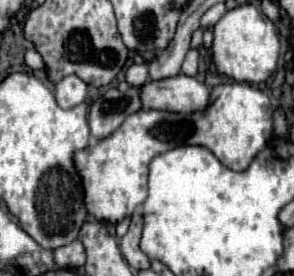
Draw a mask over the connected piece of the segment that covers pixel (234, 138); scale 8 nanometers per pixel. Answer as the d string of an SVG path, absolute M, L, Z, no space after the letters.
M221 84L217 98L199 112L193 114L177 114L177 112L165 112L165 110L139 110L137 114L131 114L125 118L125 122L109 136L103 138L95 148L85 148L75 152L75 166L79 170L79 176L83 180L85 188L85 206L89 214L93 214L99 220L107 220L111 224L121 222L123 218L131 216L131 212L145 202L147 198L147 166L149 162L169 148L185 146L185 144L199 144L209 148L227 168L231 170L245 170L251 160L265 148L267 140L273 132L273 120L271 120L273 108L267 98L267 94L251 84Z

